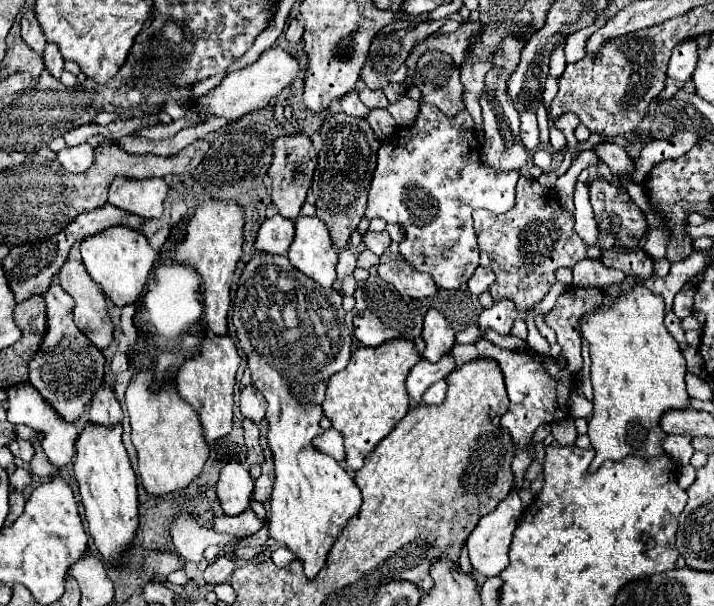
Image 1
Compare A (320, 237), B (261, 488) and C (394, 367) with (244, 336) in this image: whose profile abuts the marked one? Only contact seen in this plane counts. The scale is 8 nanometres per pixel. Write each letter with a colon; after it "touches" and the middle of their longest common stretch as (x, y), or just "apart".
A: touches (306, 274)
B: touches (274, 467)
C: touches (330, 377)

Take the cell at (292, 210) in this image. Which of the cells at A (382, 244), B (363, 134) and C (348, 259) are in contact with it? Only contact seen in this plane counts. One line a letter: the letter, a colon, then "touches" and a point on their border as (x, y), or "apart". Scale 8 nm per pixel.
A: apart
B: touches (314, 170)
C: apart

